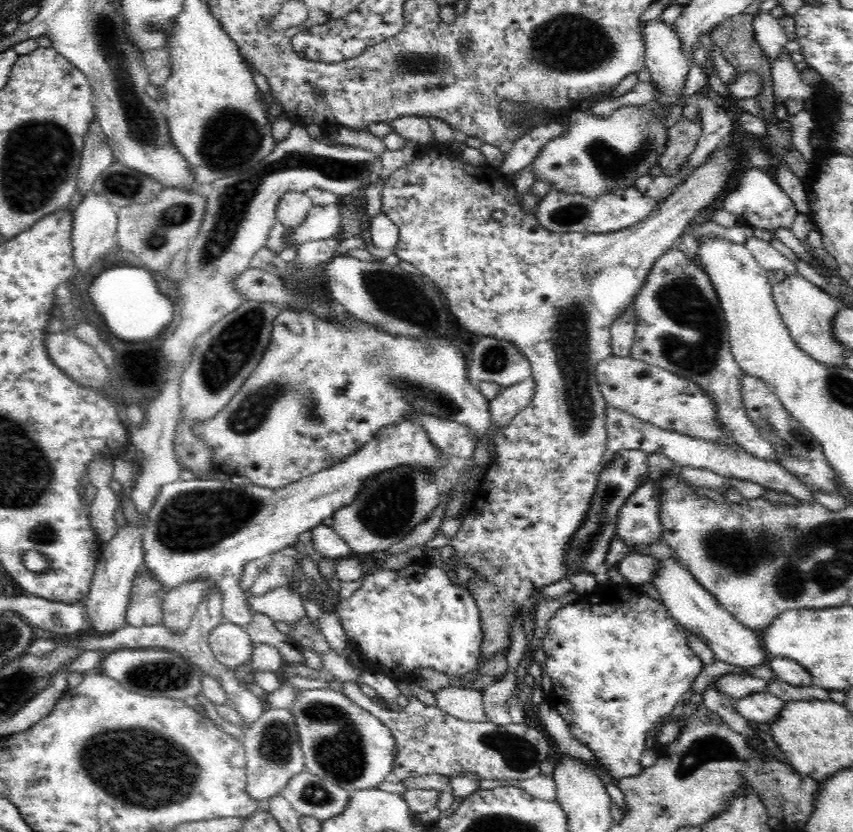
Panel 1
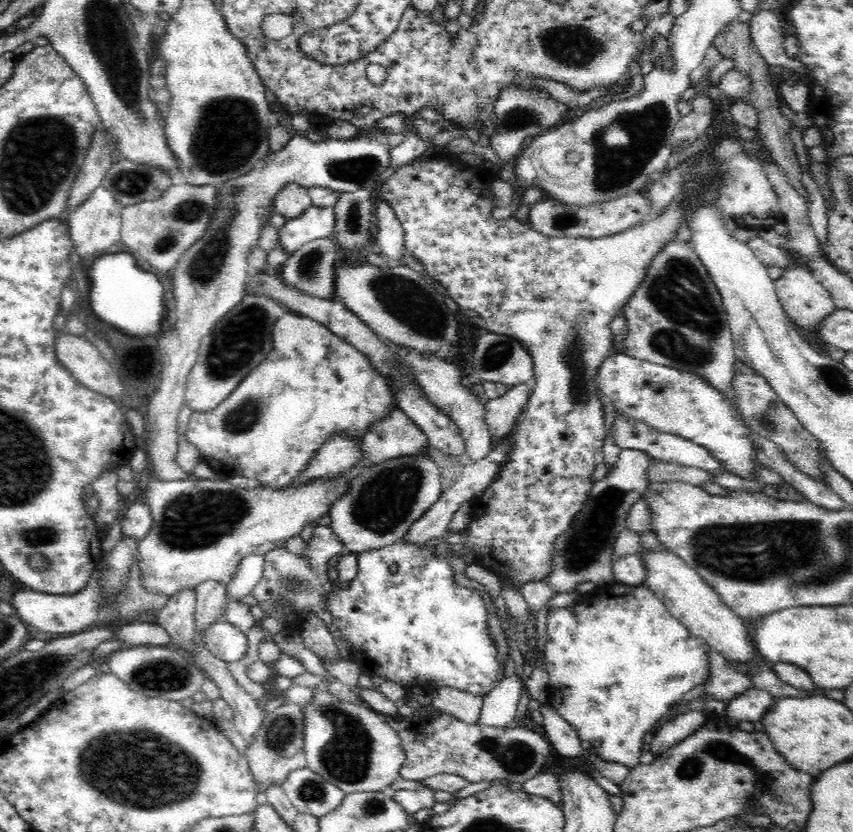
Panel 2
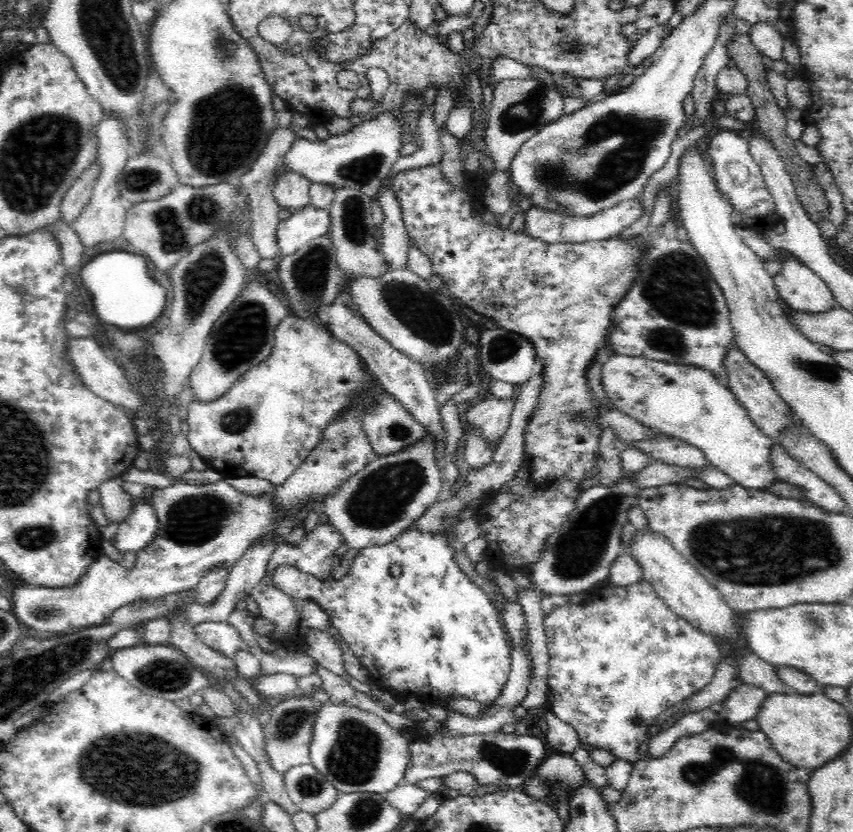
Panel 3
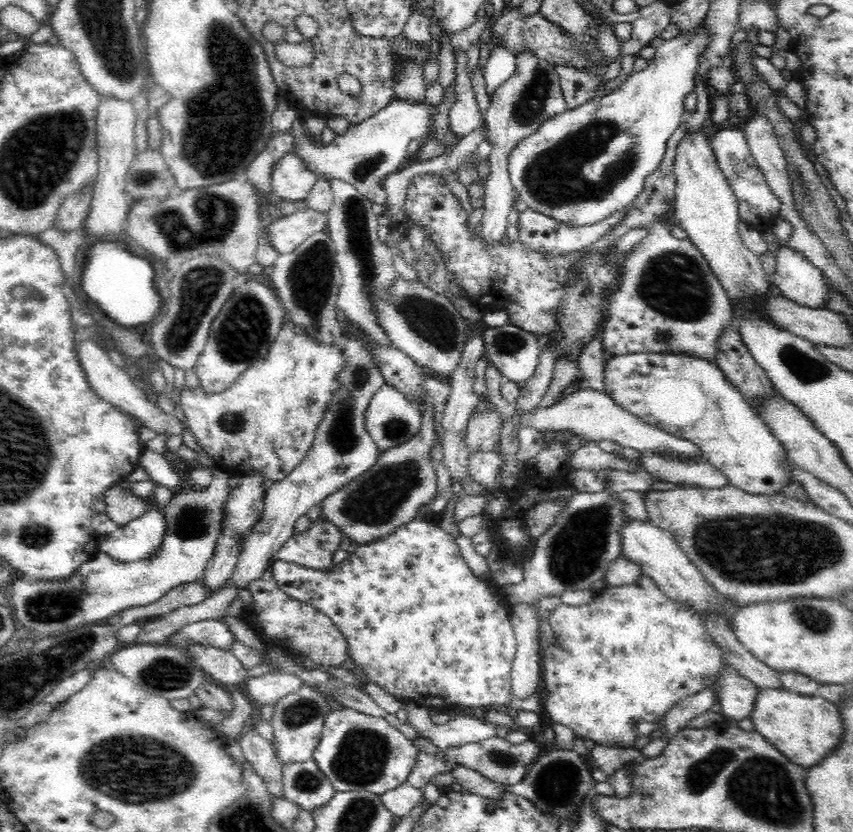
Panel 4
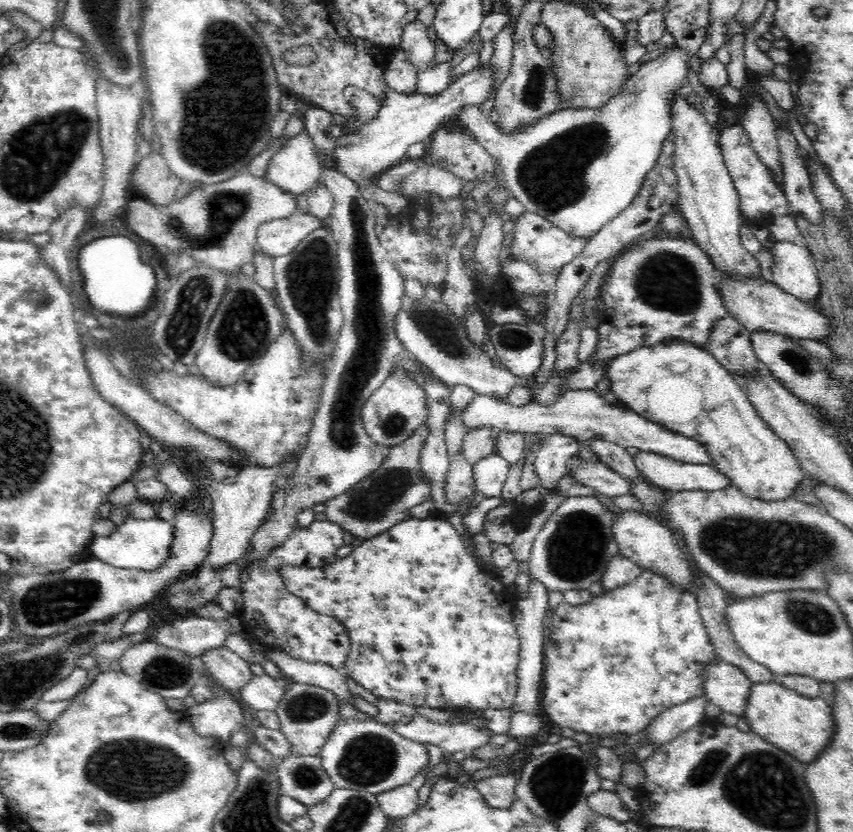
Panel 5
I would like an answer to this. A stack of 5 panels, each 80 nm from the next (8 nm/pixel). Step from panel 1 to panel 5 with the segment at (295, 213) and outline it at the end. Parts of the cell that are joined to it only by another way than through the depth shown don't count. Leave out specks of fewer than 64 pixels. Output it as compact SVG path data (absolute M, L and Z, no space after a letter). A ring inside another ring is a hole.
M304 128L272 156L268 162L267 180L290 194L300 196L318 186L321 170L313 139Z

